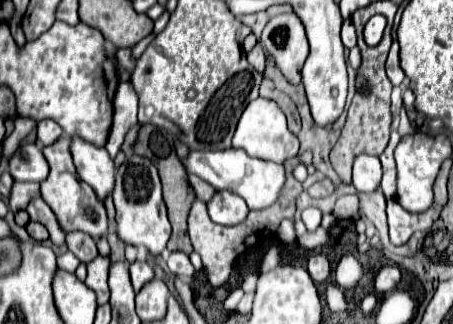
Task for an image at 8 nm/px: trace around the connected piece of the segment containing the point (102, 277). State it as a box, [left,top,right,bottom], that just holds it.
[86,256,110,304]

